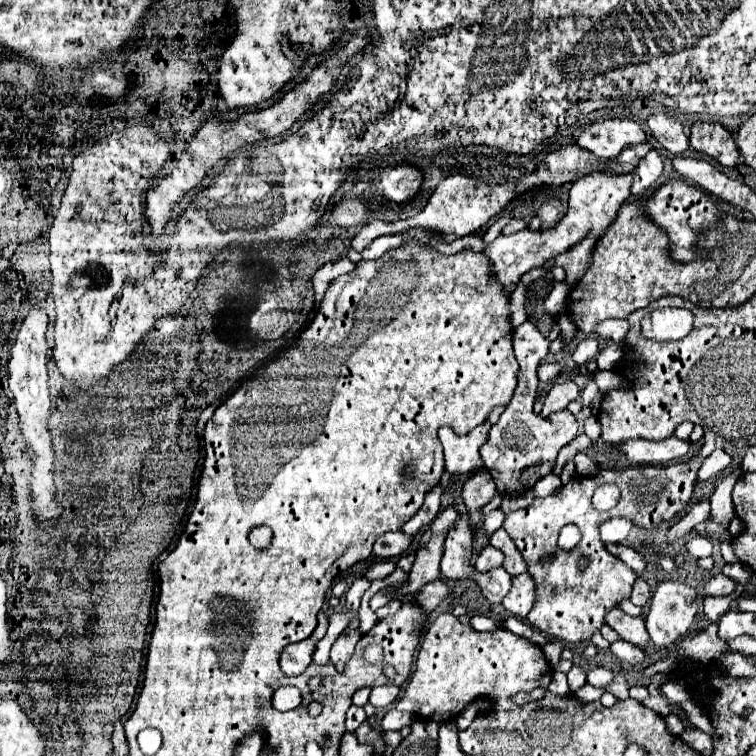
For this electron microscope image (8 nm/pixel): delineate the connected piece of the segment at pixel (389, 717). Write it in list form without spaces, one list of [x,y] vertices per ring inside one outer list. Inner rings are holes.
[[[391,709],[391,711],[383,717],[381,727],[383,727],[383,731],[391,731],[391,729],[397,729],[397,731],[399,731],[399,729],[403,729],[403,727],[411,725],[413,721],[415,721],[415,715],[413,715],[413,713]]]

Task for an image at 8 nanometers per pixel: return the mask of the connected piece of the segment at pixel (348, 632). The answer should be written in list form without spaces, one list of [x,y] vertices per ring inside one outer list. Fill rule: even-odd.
[[[345,629],[331,647],[331,661],[333,661],[333,657],[341,657],[347,663],[351,659],[351,655],[353,655],[353,649],[355,649],[357,641],[361,639],[361,635],[363,633],[359,629]]]

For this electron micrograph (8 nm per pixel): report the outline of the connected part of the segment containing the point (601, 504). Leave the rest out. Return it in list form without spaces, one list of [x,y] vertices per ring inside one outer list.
[[[601,483],[601,487],[595,489],[593,505],[599,511],[609,511],[609,509],[613,509],[619,503],[619,497],[621,497],[621,491],[619,491],[617,485],[613,485],[613,483]]]

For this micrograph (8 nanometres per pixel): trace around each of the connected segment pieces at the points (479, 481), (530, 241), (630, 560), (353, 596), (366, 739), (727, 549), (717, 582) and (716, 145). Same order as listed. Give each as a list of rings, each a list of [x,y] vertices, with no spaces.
[[[479,471],[477,475],[471,475],[469,481],[463,485],[461,497],[465,501],[465,507],[469,511],[469,529],[475,533],[475,529],[481,525],[481,509],[493,499],[497,493],[493,477],[487,471]]]
[[[593,173],[577,179],[569,191],[569,209],[563,215],[563,219],[545,231],[531,231],[523,229],[513,235],[499,235],[491,245],[483,249],[485,257],[491,261],[493,267],[493,279],[503,287],[505,295],[511,295],[517,287],[523,273],[543,267],[549,259],[555,259],[557,255],[569,251],[575,243],[585,239],[587,235],[603,235],[605,227],[617,219],[619,207],[631,197],[629,187],[633,183],[633,173],[621,175],[621,191],[605,191],[605,173]]]
[[[619,543],[607,545],[607,549],[609,549],[609,553],[613,553],[615,557],[619,557],[625,565],[629,565],[635,573],[645,571],[645,559],[643,559],[643,555],[641,555],[639,551],[631,549],[631,547],[625,547],[625,545],[619,545]]]
[[[357,579],[351,587],[349,587],[349,591],[347,591],[347,595],[345,595],[345,599],[347,599],[347,609],[349,611],[357,611],[359,609],[359,603],[361,603],[361,597],[363,597],[363,593],[369,589],[369,585],[371,585],[371,581],[369,579]]]
[[[365,721],[365,723],[363,723],[355,733],[357,733],[357,739],[359,739],[361,743],[373,743],[375,749],[377,749],[377,753],[383,753],[383,751],[385,751],[383,733],[375,731],[375,729],[369,725],[369,721]]]
[[[721,539],[719,545],[722,557],[727,564],[733,564],[738,561],[731,545],[731,539]]]
[[[719,574],[707,581],[703,589],[705,589],[705,595],[707,595],[707,597],[709,597],[709,595],[717,597],[717,595],[729,595],[729,593],[733,593],[735,587],[737,587],[737,583],[735,583],[733,579]]]
[[[695,123],[689,135],[691,147],[719,161],[723,167],[735,167],[739,163],[739,149],[733,135],[717,123]]]

